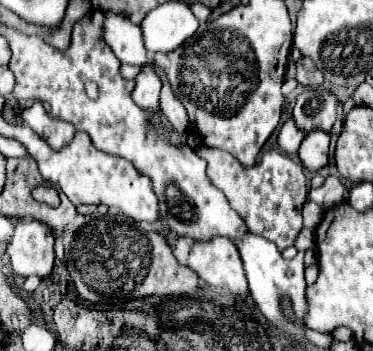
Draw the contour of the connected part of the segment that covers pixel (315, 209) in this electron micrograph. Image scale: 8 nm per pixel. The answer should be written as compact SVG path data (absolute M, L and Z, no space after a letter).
M308 199L304 204L302 215L303 226L310 229L315 229L323 218L324 210L315 202Z

